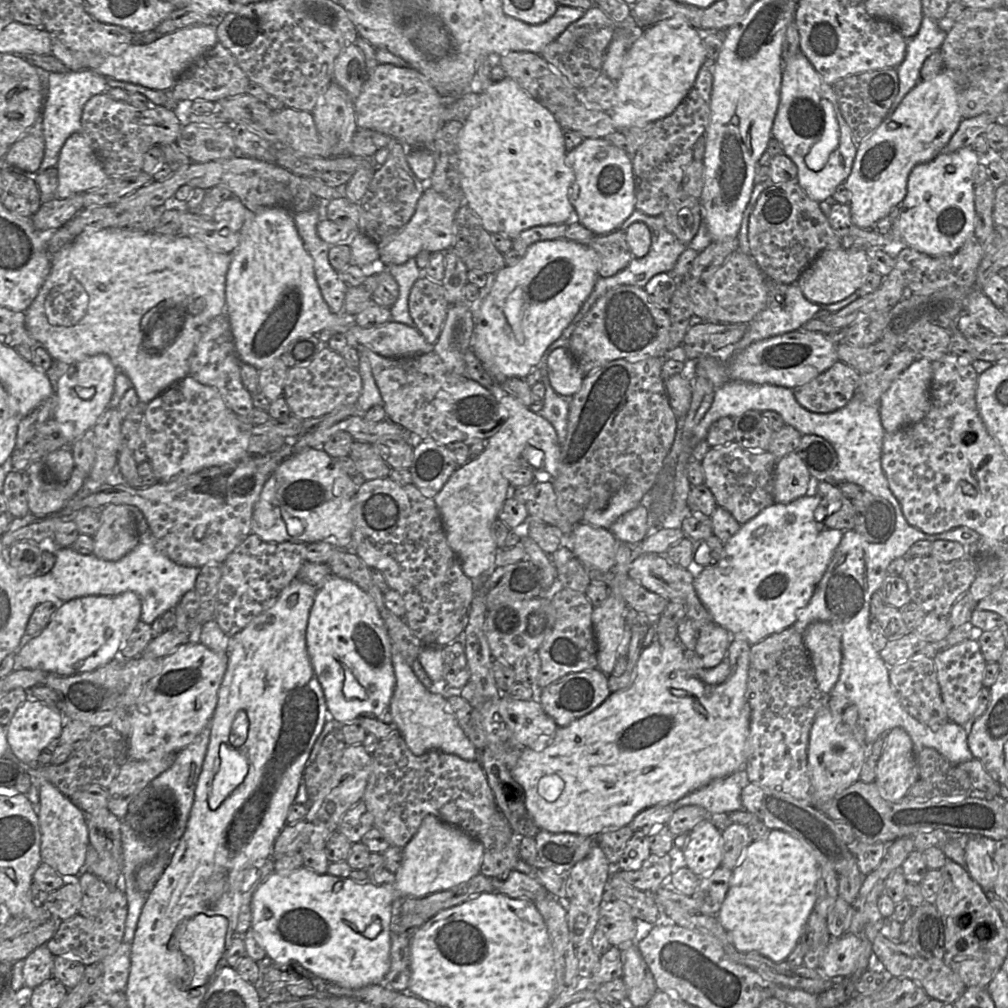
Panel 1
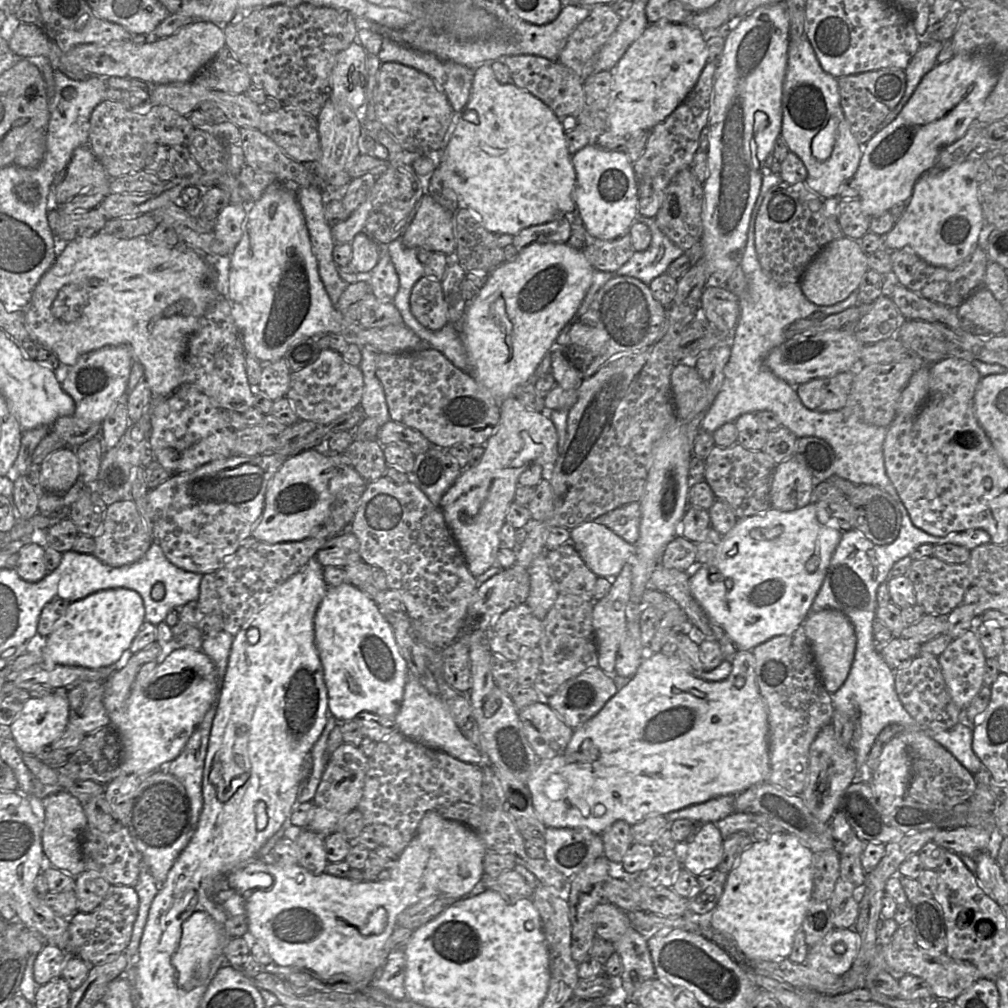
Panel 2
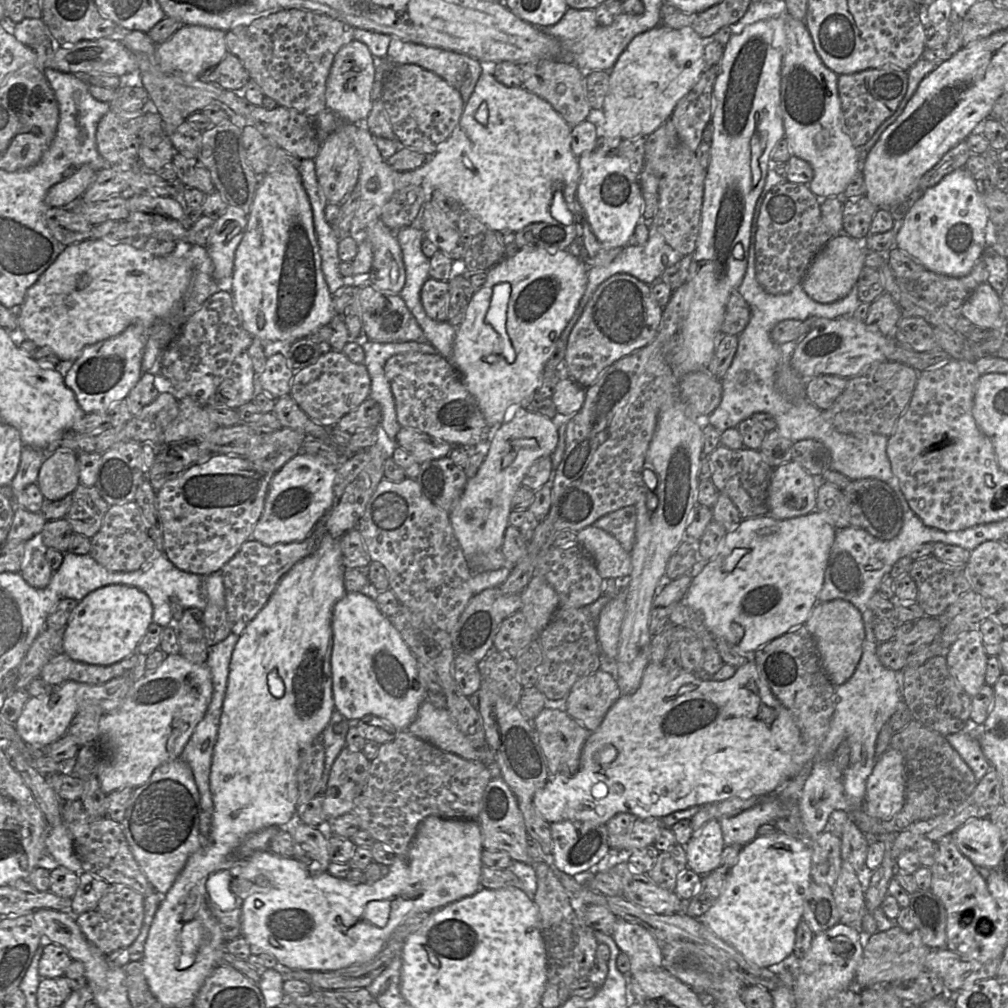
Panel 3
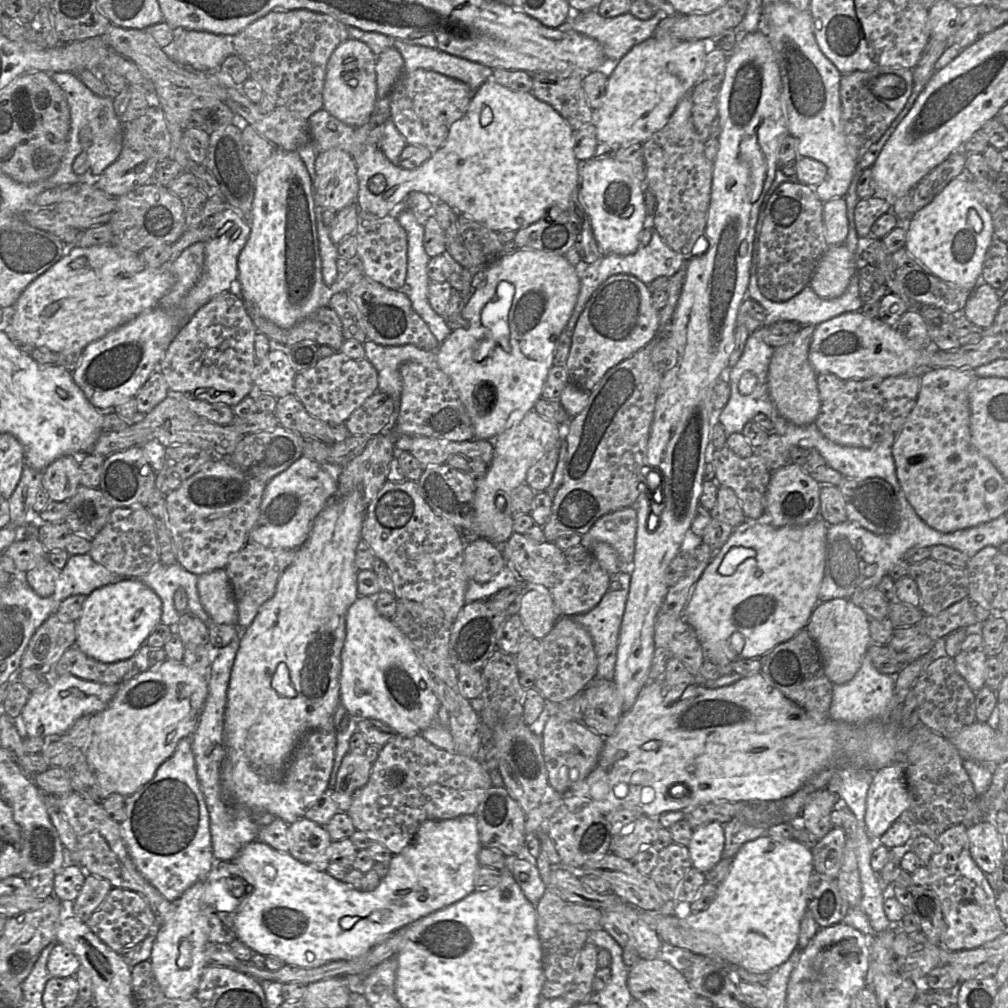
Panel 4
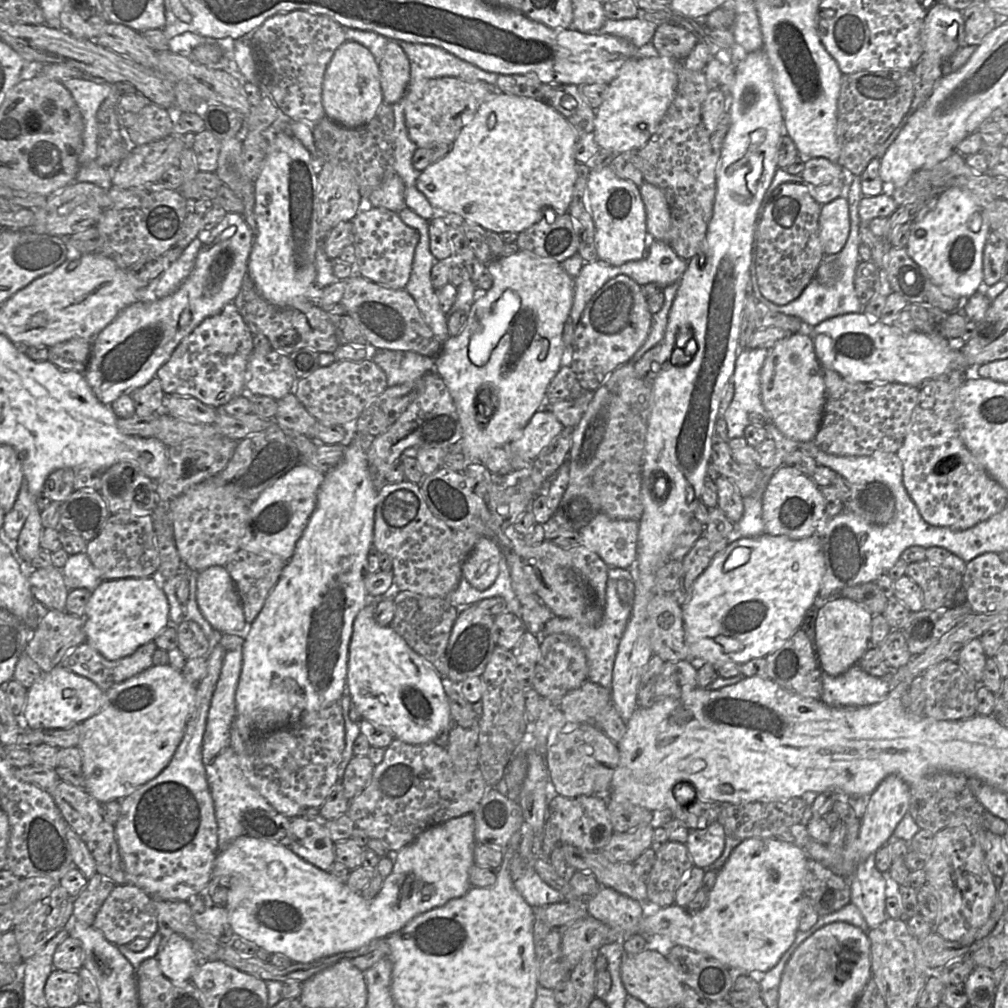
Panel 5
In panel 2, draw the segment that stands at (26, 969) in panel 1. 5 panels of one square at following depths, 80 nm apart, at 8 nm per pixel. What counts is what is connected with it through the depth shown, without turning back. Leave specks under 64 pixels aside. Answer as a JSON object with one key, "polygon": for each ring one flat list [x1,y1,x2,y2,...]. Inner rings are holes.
{"polygon":[[45,944,34,960,34,979,39,985,61,977,69,955,56,945]]}

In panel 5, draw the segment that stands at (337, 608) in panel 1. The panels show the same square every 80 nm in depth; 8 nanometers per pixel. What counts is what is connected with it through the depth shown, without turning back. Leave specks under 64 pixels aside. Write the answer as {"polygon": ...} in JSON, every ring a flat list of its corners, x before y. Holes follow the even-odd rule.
{"polygon":[[367,604,354,620,349,643,346,692,364,719,386,727,394,738,413,745,433,742,453,725,443,678,391,626,379,625,375,621,374,611,375,606]]}

